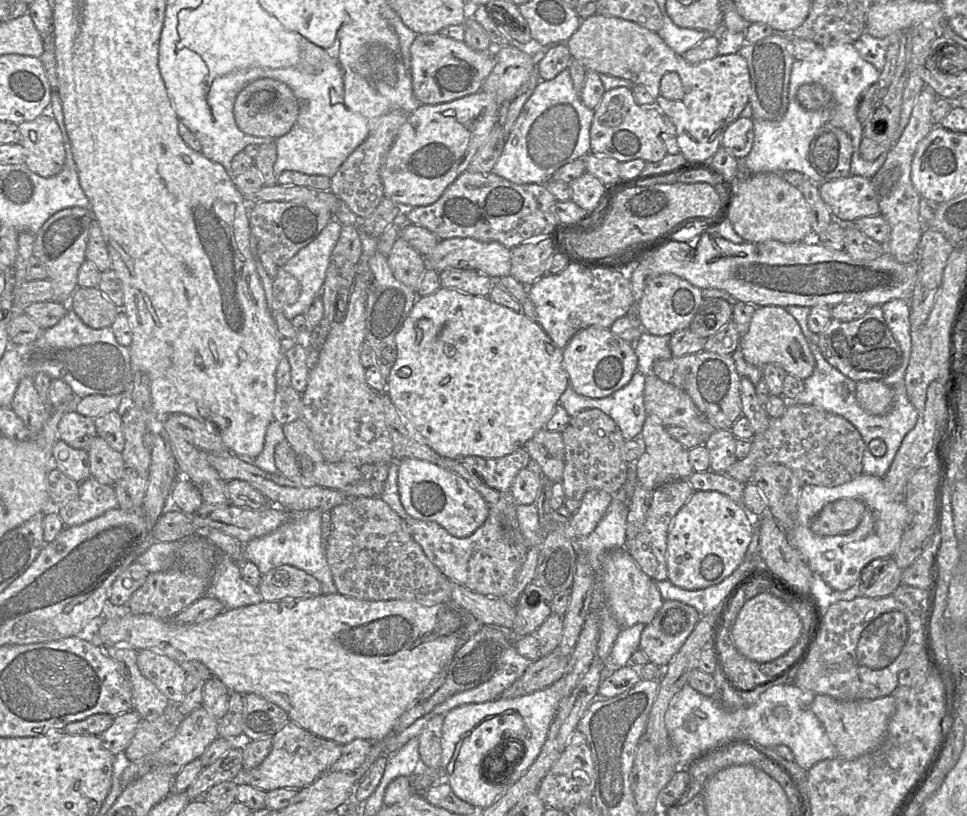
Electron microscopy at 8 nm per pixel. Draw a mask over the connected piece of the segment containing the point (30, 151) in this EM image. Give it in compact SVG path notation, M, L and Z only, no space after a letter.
M50 106L34 120L17 127L28 169L44 178L58 174L64 167L66 155L63 137Z

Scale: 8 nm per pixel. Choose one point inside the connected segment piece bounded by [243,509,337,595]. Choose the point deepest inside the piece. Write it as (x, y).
(299, 542)

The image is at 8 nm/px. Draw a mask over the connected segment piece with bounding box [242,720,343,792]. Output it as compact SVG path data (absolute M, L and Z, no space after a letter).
M291 720L272 737L272 742L272 749L264 761L242 775L242 781L265 792L277 788L301 789L311 784L339 759L343 746L318 737Z

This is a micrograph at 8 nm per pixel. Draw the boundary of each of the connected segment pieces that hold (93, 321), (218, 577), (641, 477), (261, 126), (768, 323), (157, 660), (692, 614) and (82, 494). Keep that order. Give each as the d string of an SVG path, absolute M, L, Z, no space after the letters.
M77 287L68 306L90 328L110 327L119 313L117 308L98 287Z
M221 554L212 573L208 595L220 600L226 609L254 605L263 600L258 589L243 580L240 564Z
M647 415L640 434L640 440L644 445L644 452L634 463L639 485L653 491L671 481L687 480L693 473L694 470L689 462L688 449L673 439L666 432L666 427L652 416Z
M259 78L247 84L238 93L233 112L235 123L243 133L277 139L287 134L296 123L299 105L288 85L273 78Z
M757 307L748 332L740 338L739 347L748 363L759 368L766 364L777 364L787 374L796 376L802 381L810 377L815 369L815 358L799 323L784 307Z
M144 649L138 651L137 664L171 703L182 703L187 673L178 662L156 650Z
M664 600L661 608L641 633L639 647L651 663L666 667L691 634L701 614L677 600Z
M93 477L79 483L75 498L58 506L65 527L84 524L118 507L114 486L101 484Z

